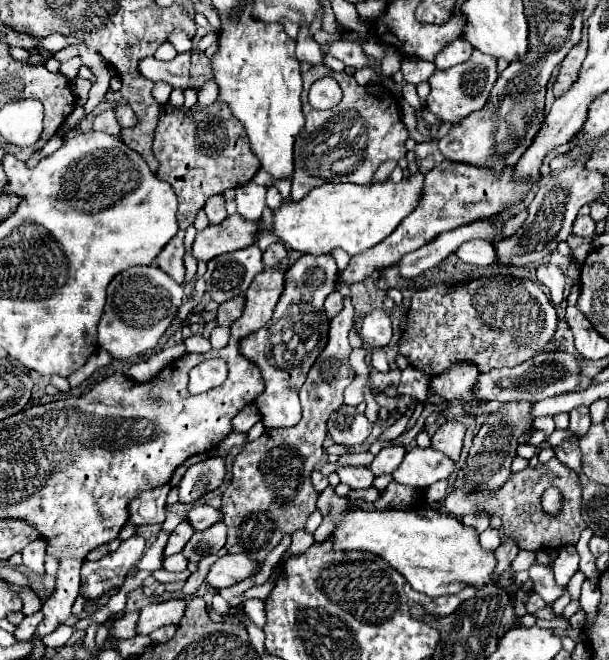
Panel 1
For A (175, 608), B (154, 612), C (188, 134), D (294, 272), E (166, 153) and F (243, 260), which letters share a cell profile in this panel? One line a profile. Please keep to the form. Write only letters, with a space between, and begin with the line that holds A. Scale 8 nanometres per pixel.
A B
C E
D
F

